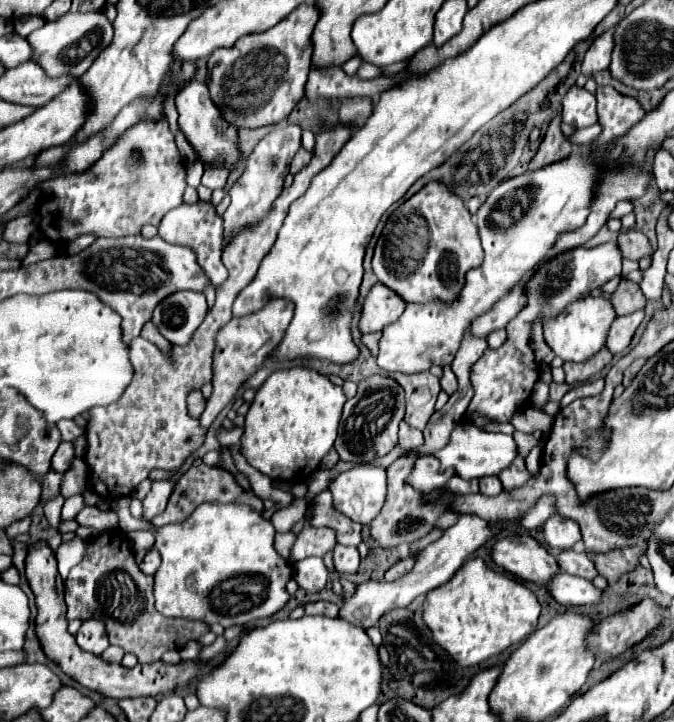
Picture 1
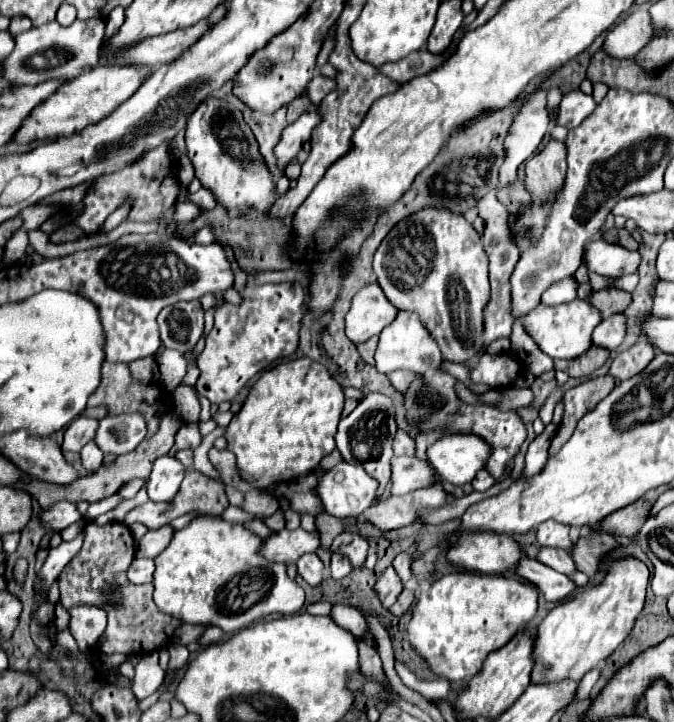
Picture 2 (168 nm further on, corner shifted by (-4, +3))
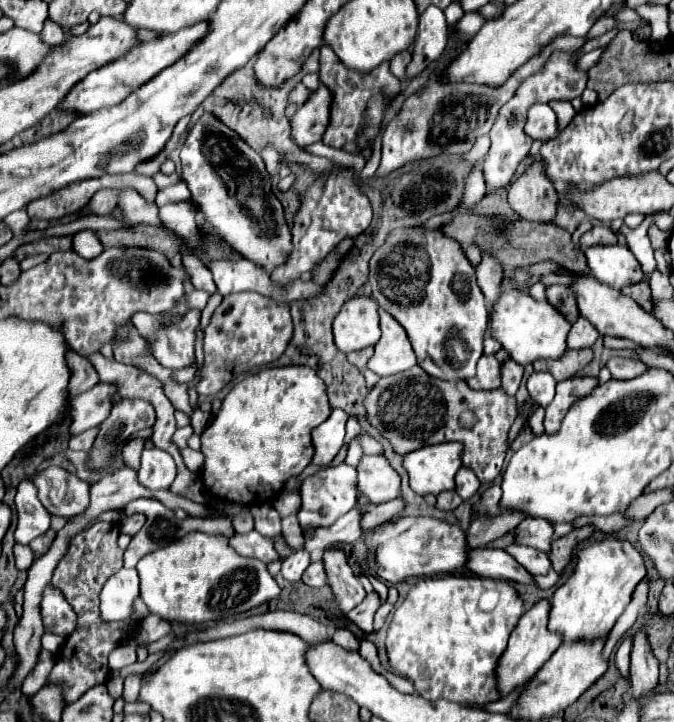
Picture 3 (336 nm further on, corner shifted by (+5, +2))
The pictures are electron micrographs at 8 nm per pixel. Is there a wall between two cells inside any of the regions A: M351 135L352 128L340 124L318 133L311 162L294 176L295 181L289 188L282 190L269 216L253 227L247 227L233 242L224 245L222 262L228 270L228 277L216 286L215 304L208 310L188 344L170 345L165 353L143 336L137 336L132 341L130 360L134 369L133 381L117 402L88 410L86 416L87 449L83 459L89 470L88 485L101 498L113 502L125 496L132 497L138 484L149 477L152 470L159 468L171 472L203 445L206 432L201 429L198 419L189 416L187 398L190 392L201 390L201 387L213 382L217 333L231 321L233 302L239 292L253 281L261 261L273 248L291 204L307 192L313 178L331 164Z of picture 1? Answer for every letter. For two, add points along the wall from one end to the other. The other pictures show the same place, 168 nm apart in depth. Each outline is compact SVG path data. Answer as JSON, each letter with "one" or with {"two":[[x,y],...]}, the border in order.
{"A":"one"}

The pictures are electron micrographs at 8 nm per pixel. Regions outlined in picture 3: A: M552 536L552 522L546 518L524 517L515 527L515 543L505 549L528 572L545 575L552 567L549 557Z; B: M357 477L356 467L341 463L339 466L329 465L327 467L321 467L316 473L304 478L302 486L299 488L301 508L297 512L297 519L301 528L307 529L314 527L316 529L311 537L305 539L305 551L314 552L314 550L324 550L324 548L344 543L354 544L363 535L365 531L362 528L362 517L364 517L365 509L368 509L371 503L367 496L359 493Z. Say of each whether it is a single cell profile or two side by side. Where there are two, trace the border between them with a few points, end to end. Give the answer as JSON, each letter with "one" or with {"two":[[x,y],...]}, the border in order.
{"A":{"two":[[515,543],[530,545],[548,553]]},"B":{"two":[[359,493],[355,504],[349,510],[327,527],[318,527],[316,529]]}}

